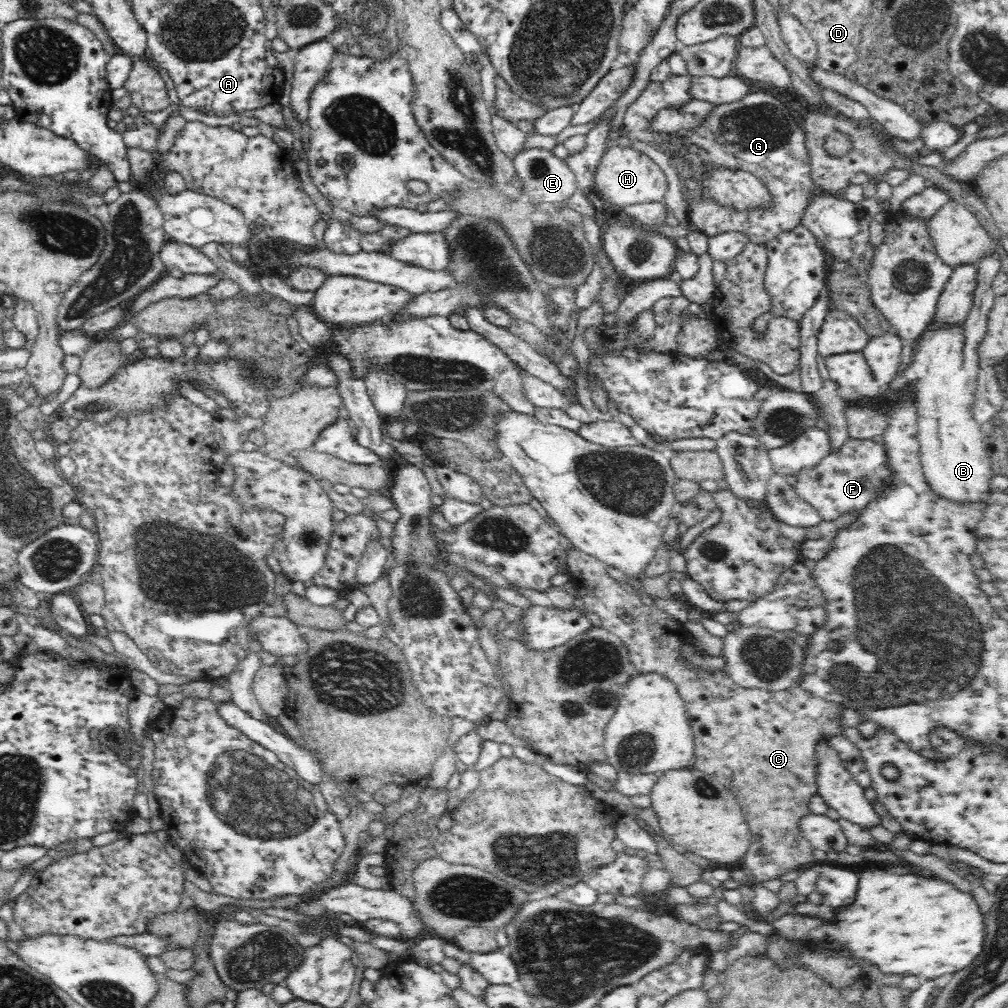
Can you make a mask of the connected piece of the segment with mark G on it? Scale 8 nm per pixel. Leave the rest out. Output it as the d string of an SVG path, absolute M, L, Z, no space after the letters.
M754 92L754 94L746 95L738 103L718 105L716 110L710 114L708 121L703 126L692 130L690 134L681 136L681 134L674 133L676 140L682 140L687 145L688 151L691 152L691 160L695 160L695 164L711 161L731 169L744 169L756 173L764 185L771 190L774 201L776 201L776 206L772 210L736 212L729 208L722 208L719 204L712 203L711 200L702 200L700 203L685 200L687 218L691 224L708 236L731 230L742 231L750 237L750 242L761 245L767 243L779 232L798 226L807 198L813 193L814 187L812 167L808 147L806 147L806 135L790 111L778 98L766 94L766 92Z

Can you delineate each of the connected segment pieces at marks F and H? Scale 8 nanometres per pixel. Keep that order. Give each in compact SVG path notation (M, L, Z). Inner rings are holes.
M849 436L837 449L832 449L824 458L821 458L814 466L801 468L796 471L796 482L794 490L808 504L811 504L824 521L834 521L844 514L860 516L868 504L878 500L886 488L895 488L891 486L895 480L895 469L890 463L890 456L887 453L887 444L874 442L870 437L858 438Z
M611 143L596 169L594 189L602 194L602 200L606 199L610 204L623 208L631 204L662 202L668 184L662 168L652 158L636 148Z

